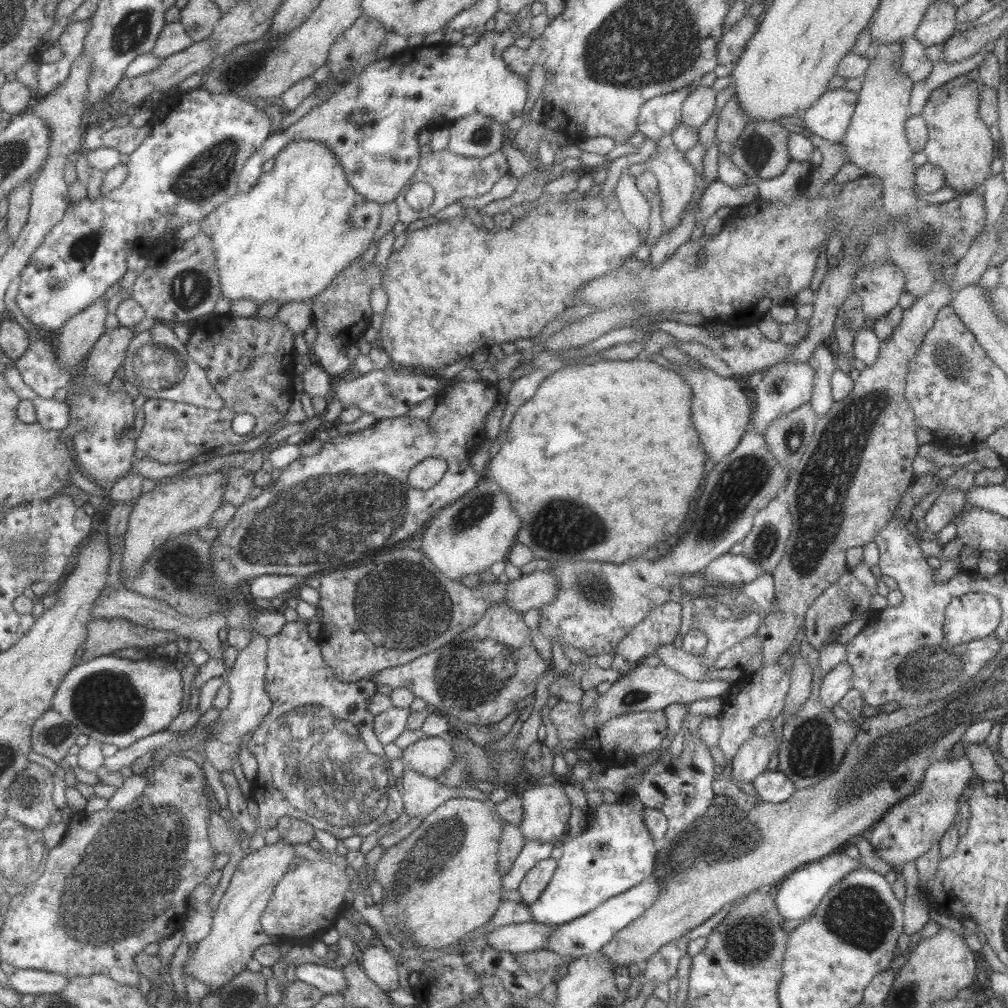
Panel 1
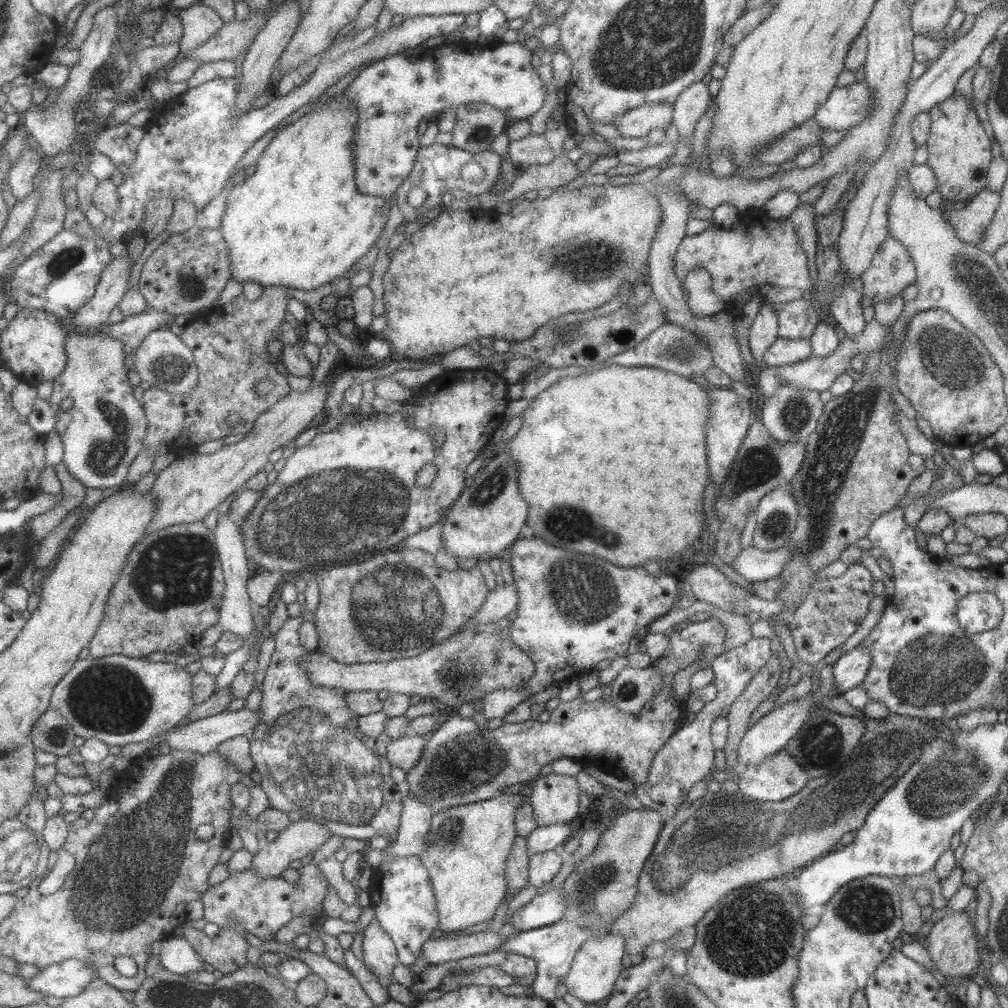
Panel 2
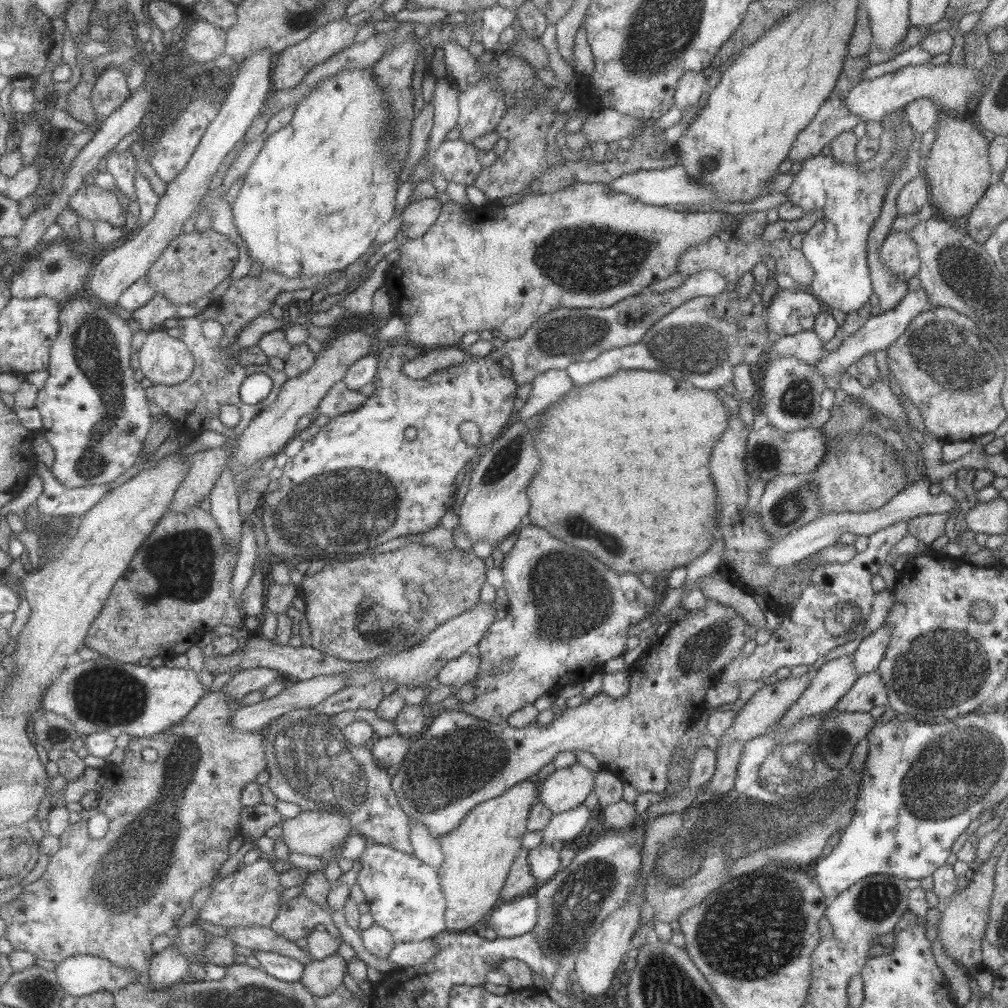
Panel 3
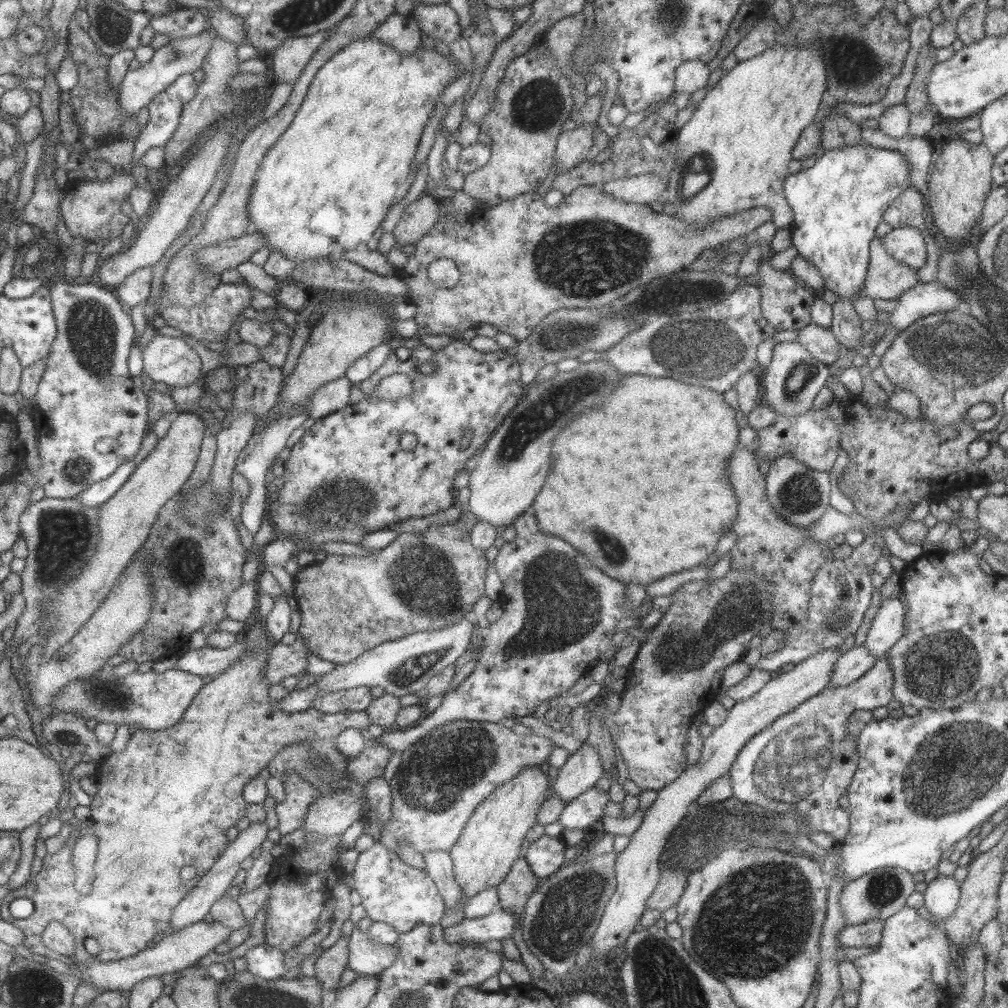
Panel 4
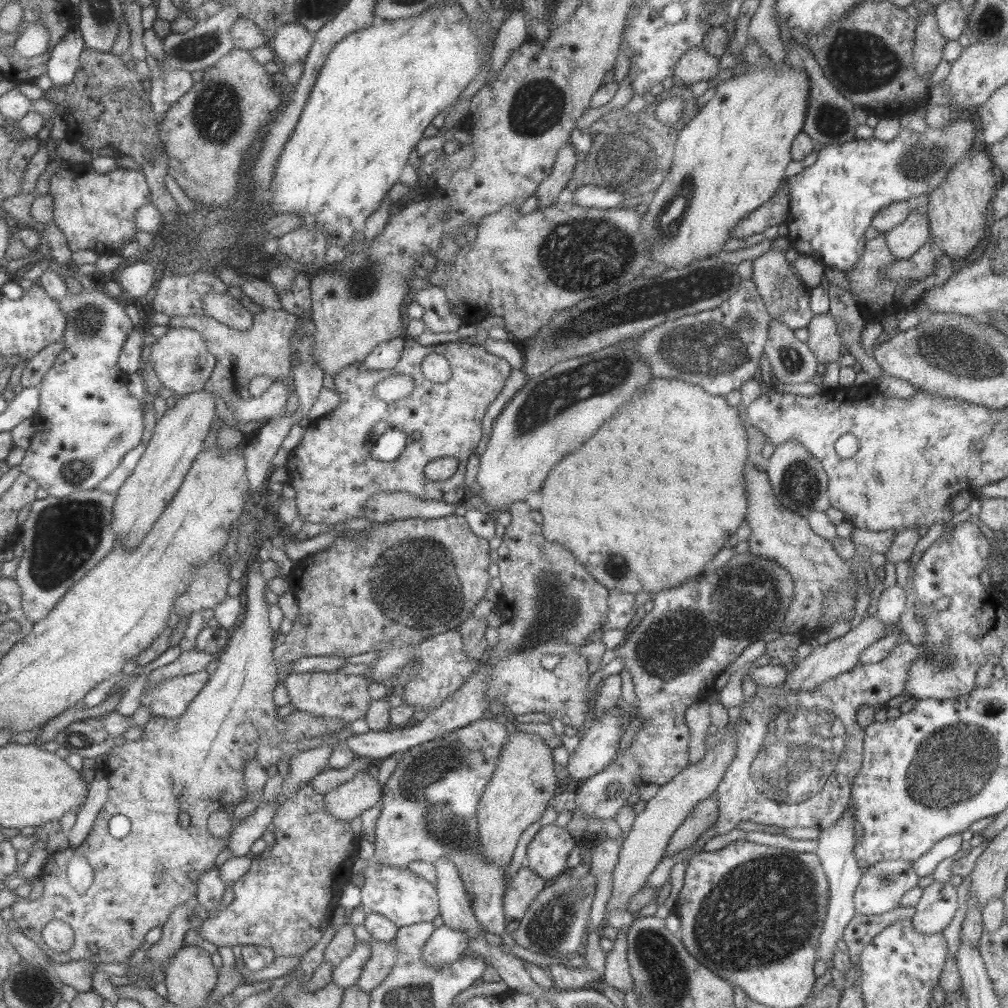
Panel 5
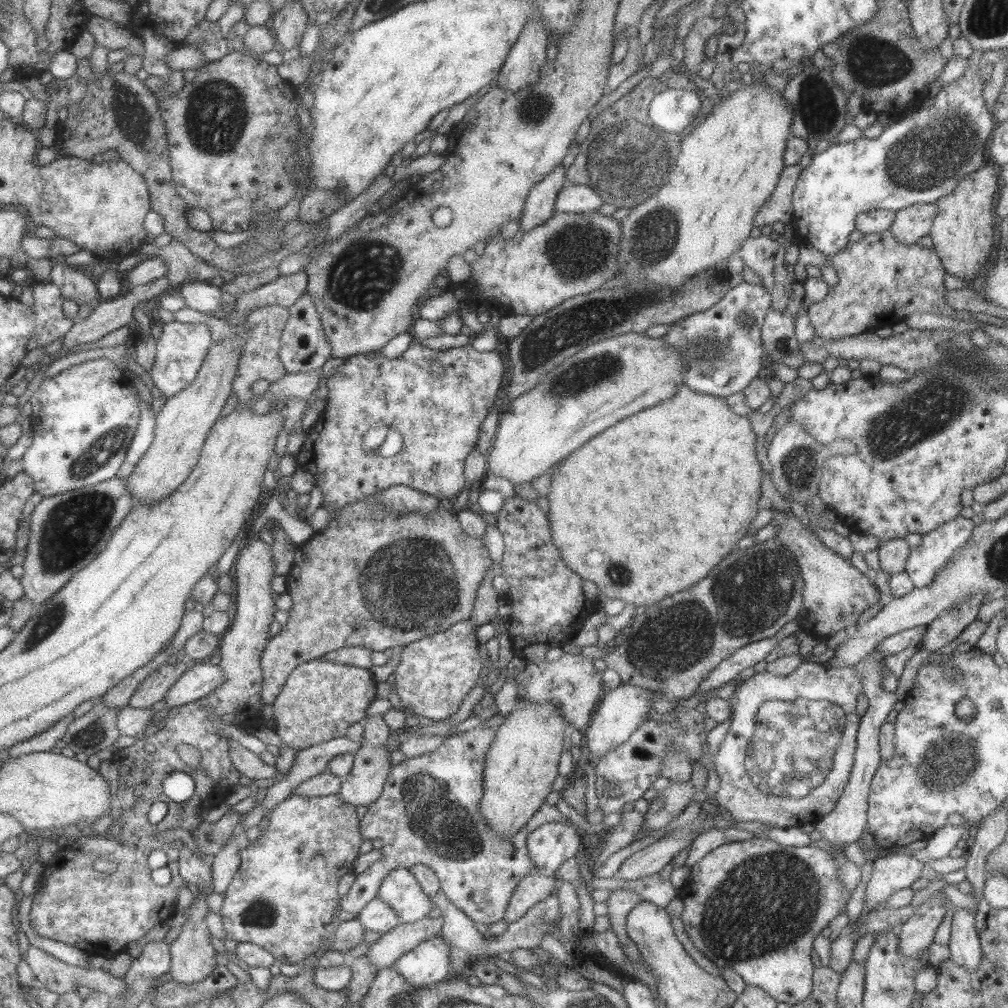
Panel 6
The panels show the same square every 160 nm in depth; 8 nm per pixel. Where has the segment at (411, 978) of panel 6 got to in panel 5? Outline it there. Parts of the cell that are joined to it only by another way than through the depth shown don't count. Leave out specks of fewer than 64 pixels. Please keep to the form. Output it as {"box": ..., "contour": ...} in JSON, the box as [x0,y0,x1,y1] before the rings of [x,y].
{"box":[421,926,469,966],"contour":[[[447,926],[435,928],[421,946],[421,960],[427,966],[451,964],[466,953],[469,937],[465,933],[451,930]]]}

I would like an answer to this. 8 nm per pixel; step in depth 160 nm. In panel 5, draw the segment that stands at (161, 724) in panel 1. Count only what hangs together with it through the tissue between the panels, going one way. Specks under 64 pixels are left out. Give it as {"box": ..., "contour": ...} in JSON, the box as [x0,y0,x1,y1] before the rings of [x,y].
{"box":[140,670,209,717],"contour":[[[205,670],[193,674],[161,680],[151,688],[143,689],[140,705],[151,710],[151,714],[158,717],[180,717],[187,705],[205,686],[209,674]]]}

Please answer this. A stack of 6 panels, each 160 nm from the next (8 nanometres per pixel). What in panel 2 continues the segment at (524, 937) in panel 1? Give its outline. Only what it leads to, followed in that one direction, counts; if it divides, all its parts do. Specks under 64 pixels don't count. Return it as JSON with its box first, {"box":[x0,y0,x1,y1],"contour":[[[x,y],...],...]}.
{"box":[419,923,519,966],"contour":[[[505,923],[499,933],[485,930],[473,932],[473,934],[465,934],[458,938],[428,939],[423,942],[419,957],[428,966],[433,966],[433,964],[451,962],[451,960],[459,960],[467,956],[499,951],[501,944],[505,940],[509,940],[511,936],[515,936],[517,932],[519,931],[515,931],[510,924]]]}

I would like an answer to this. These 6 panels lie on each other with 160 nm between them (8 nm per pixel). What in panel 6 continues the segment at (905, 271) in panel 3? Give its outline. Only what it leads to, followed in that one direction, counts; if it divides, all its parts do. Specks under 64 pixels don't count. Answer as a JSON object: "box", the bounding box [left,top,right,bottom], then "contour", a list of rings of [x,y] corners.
{"box":[889,203,937,244],"contour":[[[935,203],[911,204],[896,211],[889,226],[892,235],[901,244],[917,243],[923,235],[928,234],[937,211]]]}

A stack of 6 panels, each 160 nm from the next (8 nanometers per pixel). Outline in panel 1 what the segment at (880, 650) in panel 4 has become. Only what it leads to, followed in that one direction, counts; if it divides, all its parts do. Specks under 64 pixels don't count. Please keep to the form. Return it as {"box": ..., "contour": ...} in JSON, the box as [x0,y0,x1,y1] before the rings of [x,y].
{"box":[819,661,852,708],"contour":[[[841,661],[837,666],[833,666],[833,670],[829,670],[827,676],[822,678],[819,702],[824,707],[830,708],[833,704],[836,704],[852,688],[849,664],[847,662],[843,663]]]}

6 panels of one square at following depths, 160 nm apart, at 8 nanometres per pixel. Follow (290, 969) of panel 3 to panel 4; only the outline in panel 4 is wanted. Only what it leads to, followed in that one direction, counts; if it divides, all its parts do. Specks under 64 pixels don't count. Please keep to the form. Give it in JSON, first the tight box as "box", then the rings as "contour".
{"box":[244,943,287,979],"contour":[[[264,943],[253,946],[244,956],[246,971],[261,979],[277,979],[287,972],[283,967],[283,952]]]}

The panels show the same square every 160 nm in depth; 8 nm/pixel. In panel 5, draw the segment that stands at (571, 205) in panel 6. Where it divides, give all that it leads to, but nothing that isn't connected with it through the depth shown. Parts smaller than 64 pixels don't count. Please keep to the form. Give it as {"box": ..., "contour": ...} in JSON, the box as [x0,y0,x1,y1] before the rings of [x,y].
{"box":[573,185,625,209],"contour":[[[581,185],[573,192],[573,204],[587,208],[608,209],[620,206],[625,200],[624,192],[616,188],[601,187],[600,185]]]}

